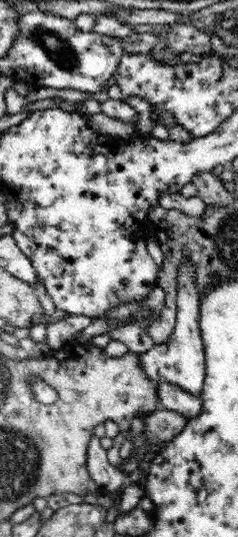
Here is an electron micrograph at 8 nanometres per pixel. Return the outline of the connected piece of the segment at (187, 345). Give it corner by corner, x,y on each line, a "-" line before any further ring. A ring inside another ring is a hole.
184,262
184,266
180,268
180,276
178,276
178,310
174,332
165,343
155,344
150,350
142,353
139,360
150,381
174,384
186,390
190,395
200,397
206,378
206,357
199,327
201,300
196,293
195,281
195,268

